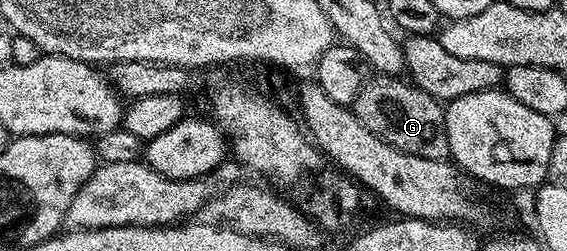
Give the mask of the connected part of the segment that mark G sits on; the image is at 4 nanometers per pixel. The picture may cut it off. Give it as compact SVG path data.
M381 74L367 79L352 107L356 118L360 118L360 122L364 122L368 130L372 130L372 134L384 138L384 142L388 142L396 150L433 160L443 159L450 151L443 105L435 96L430 96L423 88L405 79Z

